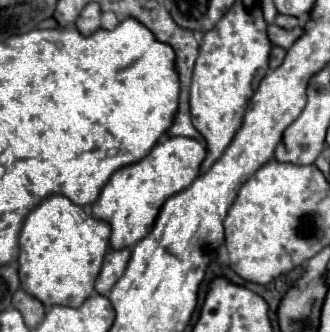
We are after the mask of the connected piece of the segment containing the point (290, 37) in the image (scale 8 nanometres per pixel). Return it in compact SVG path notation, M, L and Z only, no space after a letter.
M269 24L269 26L267 26L267 34L269 34L271 44L281 46L281 48L285 48L285 50L301 36L301 32L303 32L301 26L299 26L299 28L293 28L293 30L283 30L283 28L275 26L275 24Z

